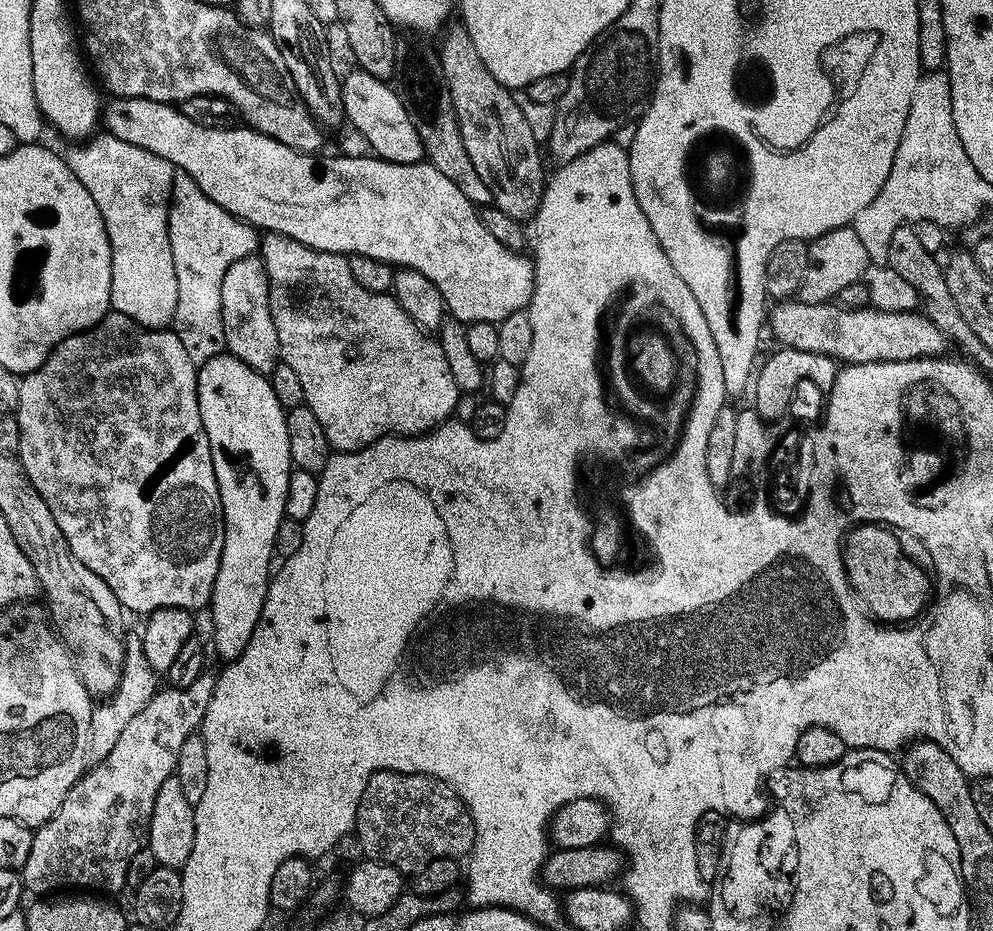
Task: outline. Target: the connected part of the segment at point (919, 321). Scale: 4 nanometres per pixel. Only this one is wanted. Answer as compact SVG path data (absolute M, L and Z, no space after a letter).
M793 298L773 303L766 320L770 332L772 328L783 347L826 354L844 366L939 357L946 345L942 330L938 330L938 326L919 311L887 312L871 306L850 310L836 302L807 304Z

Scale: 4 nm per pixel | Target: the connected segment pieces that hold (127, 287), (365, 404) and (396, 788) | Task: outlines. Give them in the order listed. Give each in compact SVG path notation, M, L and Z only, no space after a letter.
M96 134L66 152L70 170L98 205L112 251L110 308L144 328L167 329L178 306L178 278L168 237L168 205L174 169L142 146Z
M276 232L267 233L259 241L258 255L263 260L264 269L268 275L270 314L274 318L274 330L278 330L281 361L288 364L290 370L294 370L294 374L298 374L304 391L304 404L310 410L314 410L314 418L322 422L322 430L326 430L328 443L336 452L356 452L379 440L381 436L419 436L432 431L453 415L461 391L454 382L454 374L450 374L450 366L446 366L446 354L442 354L439 343L433 337L431 340L428 337L431 335L425 334L409 318L395 296L362 290L362 286L354 282L354 274L350 274L347 255L338 252L319 252L302 242L292 240L289 236L280 236Z
M376 772L362 790L362 802L358 802L354 836L360 839L363 855L383 864L404 866L404 863L419 866L434 858L467 857L476 841L476 828L464 800L450 785L421 772Z

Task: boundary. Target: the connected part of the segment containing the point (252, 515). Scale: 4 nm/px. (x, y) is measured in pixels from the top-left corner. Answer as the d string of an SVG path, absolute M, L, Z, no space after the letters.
M231 354L215 356L197 367L196 393L202 426L206 430L206 438L210 438L214 478L218 482L224 511L224 549L218 578L214 578L210 613L212 628L216 631L216 652L221 656L221 661L231 662L239 658L242 650L246 650L254 634L254 626L258 626L258 618L268 593L270 569L273 567L272 547L280 532L280 520L285 519L286 482L293 469L290 438L286 434L288 418L286 409L280 405L278 398L274 398L271 379L263 372L250 370L246 362Z

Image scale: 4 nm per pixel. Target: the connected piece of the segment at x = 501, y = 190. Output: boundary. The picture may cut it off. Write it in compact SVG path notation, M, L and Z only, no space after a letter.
M463 23L454 24L443 29L444 37L441 38L440 44L438 43L438 55L440 73L448 83L462 142L466 142L466 154L470 154L470 162L474 162L474 170L482 174L482 182L491 184L495 207L510 214L510 218L521 222L527 221L540 207L540 197L543 196L546 187L546 172L544 176L544 164L540 161L541 145L534 138L526 118L522 118L522 110L518 110L515 95L497 82L494 74L490 74L490 70L486 70L482 58L478 58L478 50L474 50L474 42Z

